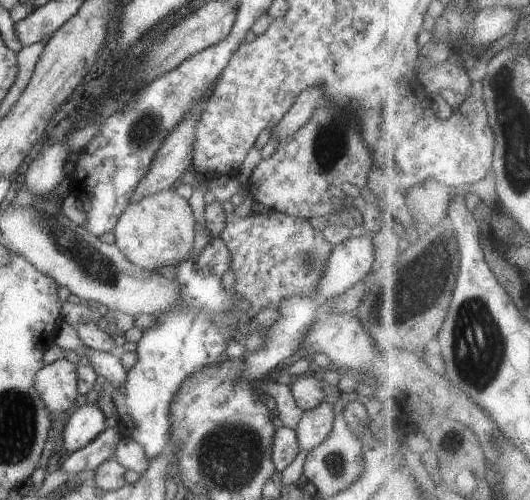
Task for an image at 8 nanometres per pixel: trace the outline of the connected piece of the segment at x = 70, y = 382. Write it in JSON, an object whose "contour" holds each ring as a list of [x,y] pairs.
{"contour":[[[62,358],[54,361],[51,364],[44,365],[34,375],[34,387],[37,388],[38,394],[45,402],[46,409],[50,411],[50,418],[52,413],[65,413],[68,409],[75,408],[73,401],[77,399],[78,391],[78,367],[76,367],[67,358]]]}

